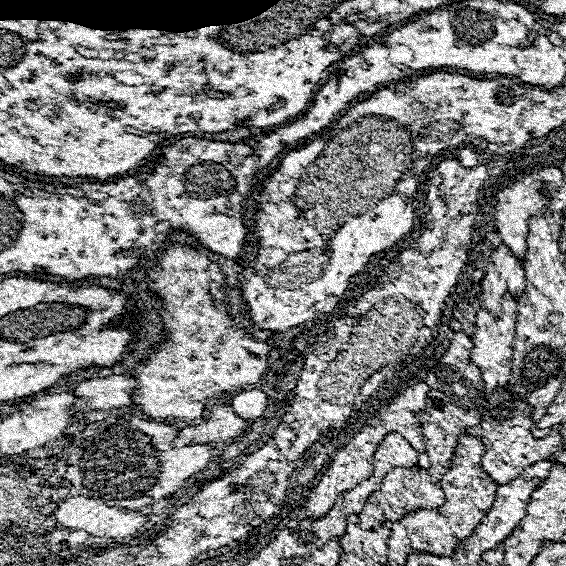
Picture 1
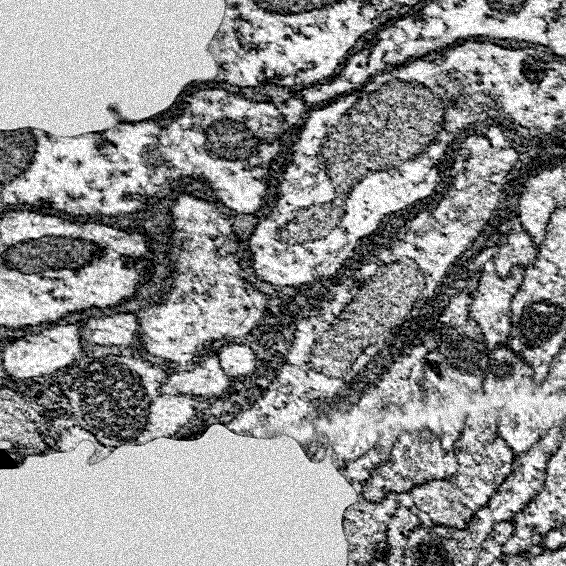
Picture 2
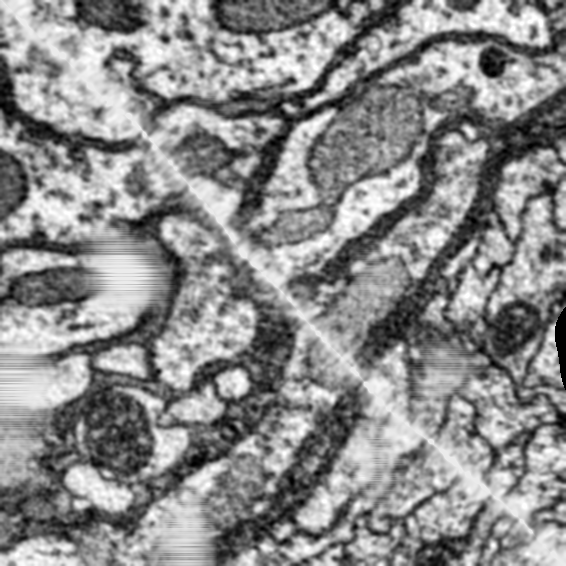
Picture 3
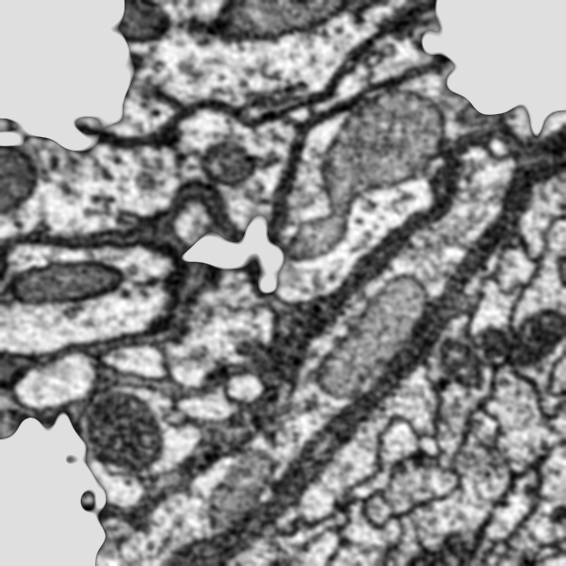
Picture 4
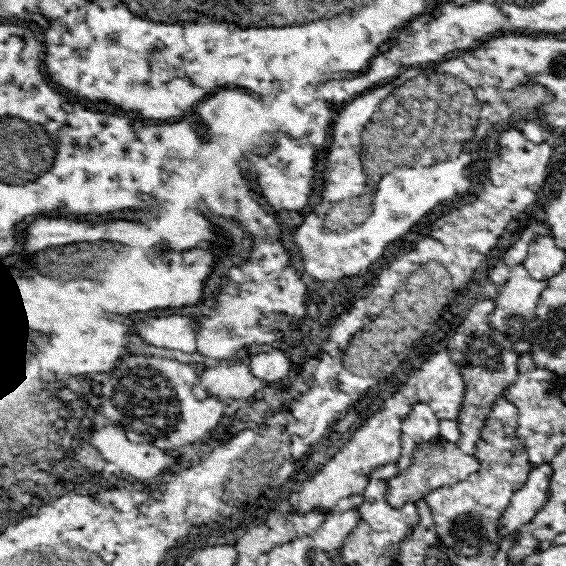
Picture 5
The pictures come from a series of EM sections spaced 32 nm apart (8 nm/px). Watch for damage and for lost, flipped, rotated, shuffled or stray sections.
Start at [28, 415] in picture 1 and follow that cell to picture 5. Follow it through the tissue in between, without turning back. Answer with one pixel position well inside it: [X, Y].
[94, 347]

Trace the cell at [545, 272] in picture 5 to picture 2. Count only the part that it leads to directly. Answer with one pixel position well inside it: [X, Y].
[517, 248]

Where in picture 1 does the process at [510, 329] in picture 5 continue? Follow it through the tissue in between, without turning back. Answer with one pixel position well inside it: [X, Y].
[493, 348]

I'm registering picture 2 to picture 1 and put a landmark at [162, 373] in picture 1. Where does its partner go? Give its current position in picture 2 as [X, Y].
[154, 311]

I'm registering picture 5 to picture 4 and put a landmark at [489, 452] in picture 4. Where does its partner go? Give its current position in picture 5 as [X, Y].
[508, 438]

